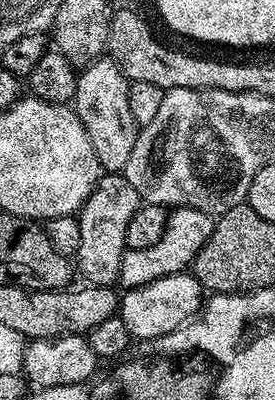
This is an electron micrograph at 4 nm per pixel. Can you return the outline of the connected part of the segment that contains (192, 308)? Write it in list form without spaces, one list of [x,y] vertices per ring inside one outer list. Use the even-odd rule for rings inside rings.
[[[193,272],[164,275],[164,279],[156,279],[152,283],[144,283],[144,287],[127,289],[120,297],[120,316],[130,332],[131,338],[145,343],[176,331],[186,324],[191,317],[198,316],[204,304],[204,290]]]

